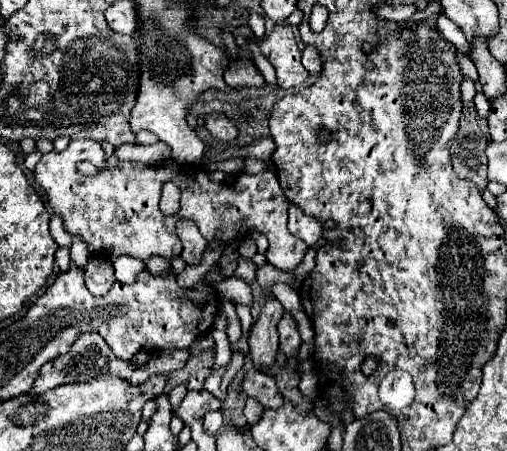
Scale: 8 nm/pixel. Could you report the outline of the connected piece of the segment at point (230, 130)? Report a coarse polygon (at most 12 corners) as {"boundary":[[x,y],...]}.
{"boundary":[[222,114],[204,118],[204,128],[220,142],[236,138],[236,126]]}

